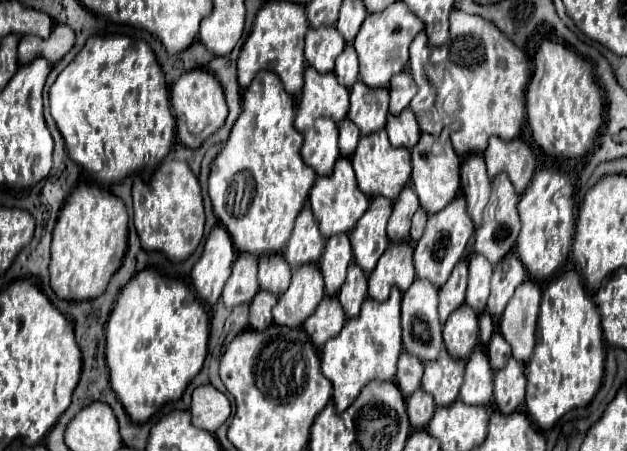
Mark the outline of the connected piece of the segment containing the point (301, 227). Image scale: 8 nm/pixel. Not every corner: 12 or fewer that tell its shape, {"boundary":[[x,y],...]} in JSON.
{"boundary":[[306,205],[284,257],[290,267],[318,263],[324,237]]}

